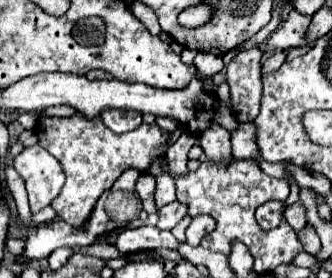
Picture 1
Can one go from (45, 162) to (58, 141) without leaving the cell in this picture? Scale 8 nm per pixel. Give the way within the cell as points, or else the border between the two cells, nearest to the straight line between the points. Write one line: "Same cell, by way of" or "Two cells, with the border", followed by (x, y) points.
Two cells, with the border (39, 145), (44, 147), (59, 161), (66, 177), (61, 192), (57, 195), (56, 199), (53, 199), (50, 205)

